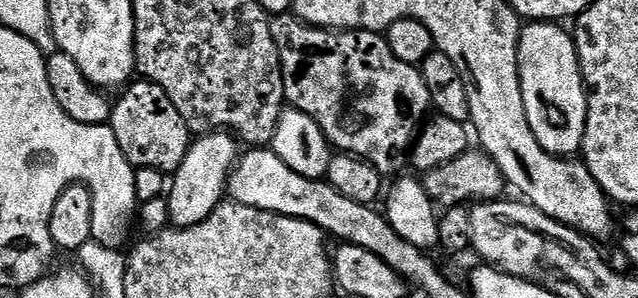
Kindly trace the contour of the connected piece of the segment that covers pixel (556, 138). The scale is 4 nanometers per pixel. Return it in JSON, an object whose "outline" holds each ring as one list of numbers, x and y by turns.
{"outline":[[532,21,522,26,519,35,519,82,527,122,537,143,541,143,541,147,555,157,570,158,578,154,583,147,587,118,587,88,583,85,575,38,563,28,562,24,549,21]]}

